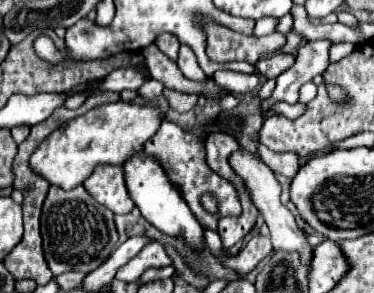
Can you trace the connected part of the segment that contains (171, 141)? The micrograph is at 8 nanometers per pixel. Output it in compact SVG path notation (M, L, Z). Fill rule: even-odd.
M229 116L225 120L213 118L207 126L205 132L201 128L193 128L193 130L183 130L179 124L163 120L163 126L157 130L157 134L145 144L145 154L153 156L165 170L169 182L181 190L181 198L187 202L187 206L191 208L191 212L195 214L195 218L205 224L205 228L217 232L217 216L205 212L205 208L201 206L201 194L203 192L213 192L219 200L219 216L227 216L227 214L239 214L241 204L237 198L237 190L235 186L231 186L231 182L227 182L225 178L221 178L219 174L211 172L211 168L205 162L205 138L213 132L241 132L241 120L235 116Z

